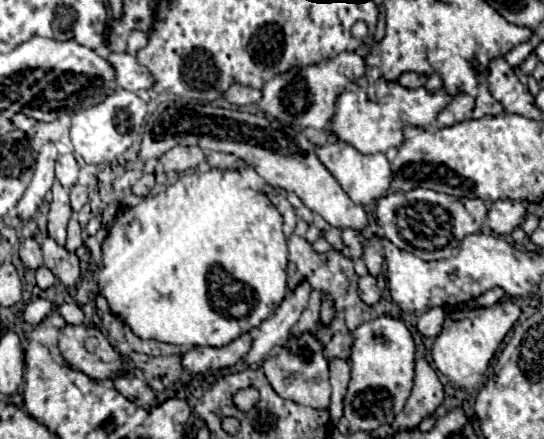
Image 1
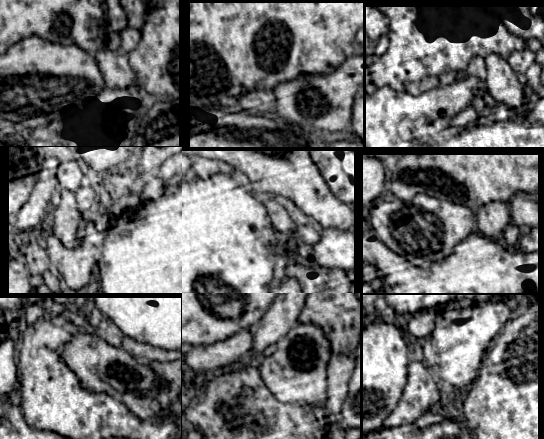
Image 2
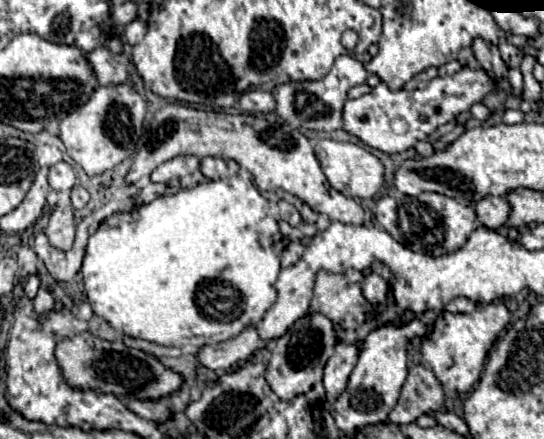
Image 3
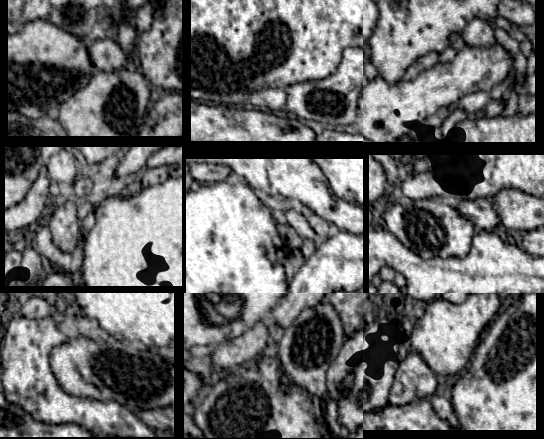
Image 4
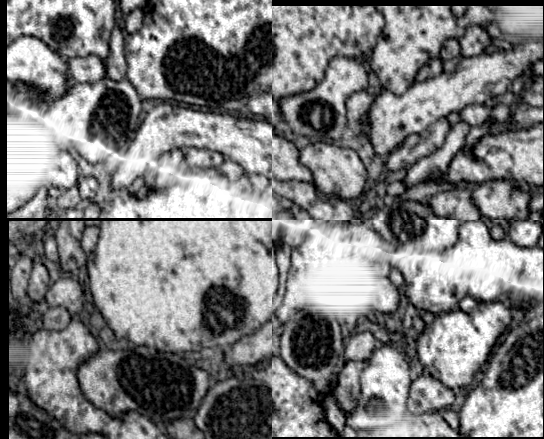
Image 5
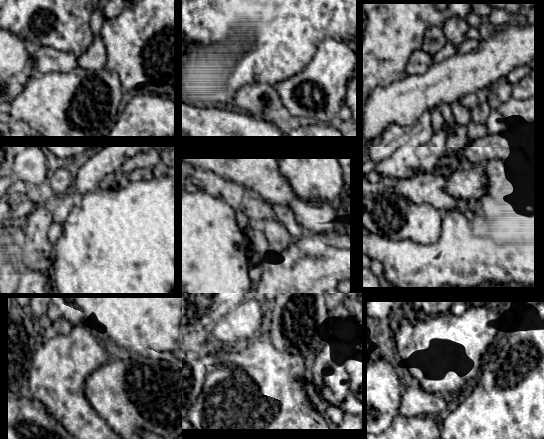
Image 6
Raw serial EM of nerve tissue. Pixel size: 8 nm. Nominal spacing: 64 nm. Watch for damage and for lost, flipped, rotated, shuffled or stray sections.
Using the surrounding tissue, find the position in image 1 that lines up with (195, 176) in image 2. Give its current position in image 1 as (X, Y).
(203, 168)

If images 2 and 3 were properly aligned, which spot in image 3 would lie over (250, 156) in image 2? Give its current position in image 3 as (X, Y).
(260, 153)

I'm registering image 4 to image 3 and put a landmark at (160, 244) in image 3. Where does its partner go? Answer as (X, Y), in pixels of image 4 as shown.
(161, 235)

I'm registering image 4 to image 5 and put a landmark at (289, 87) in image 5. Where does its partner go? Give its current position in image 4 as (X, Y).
(302, 78)

